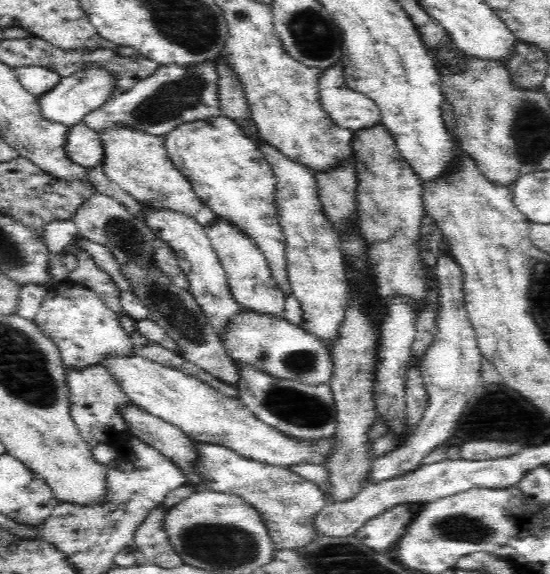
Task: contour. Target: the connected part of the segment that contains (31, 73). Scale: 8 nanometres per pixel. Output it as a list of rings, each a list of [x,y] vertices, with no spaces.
[[[21,67],[16,71],[17,78],[24,89],[40,99],[54,91],[62,81],[62,75],[43,67]]]

